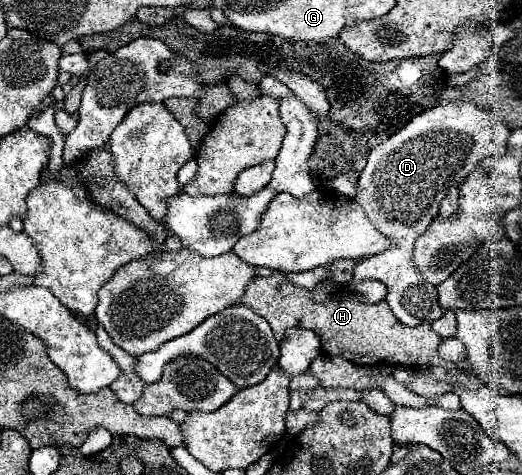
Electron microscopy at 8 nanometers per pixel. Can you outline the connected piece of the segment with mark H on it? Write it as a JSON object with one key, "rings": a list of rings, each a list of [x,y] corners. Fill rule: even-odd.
{"rings":[[[272,272],[266,278],[254,278],[246,286],[246,292],[242,296],[242,302],[252,308],[256,314],[264,316],[276,336],[276,340],[282,340],[284,330],[298,326],[308,328],[318,334],[322,342],[322,352],[326,356],[340,356],[354,364],[394,364],[394,366],[408,366],[408,368],[422,368],[422,366],[442,366],[446,370],[454,370],[456,366],[442,360],[436,352],[442,338],[434,334],[430,324],[422,322],[416,328],[408,328],[402,322],[398,322],[386,302],[380,302],[378,306],[360,302],[358,296],[346,288],[338,286],[332,294],[326,296],[326,300],[316,302],[314,294],[302,286],[296,286],[290,282],[290,278],[282,272]]]}

